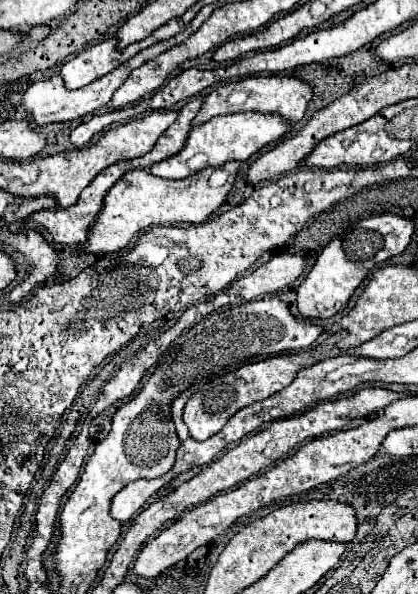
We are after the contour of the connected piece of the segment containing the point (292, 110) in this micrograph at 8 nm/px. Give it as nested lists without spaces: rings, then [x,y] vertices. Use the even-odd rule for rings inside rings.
[[[252,76],[244,78],[240,82],[228,82],[218,88],[214,88],[206,98],[204,98],[204,108],[198,112],[196,120],[192,122],[194,126],[208,122],[214,116],[220,114],[236,114],[236,112],[276,112],[284,116],[286,120],[298,122],[306,116],[308,104],[312,100],[314,92],[312,86],[306,84],[304,80],[292,78],[292,76]]]

